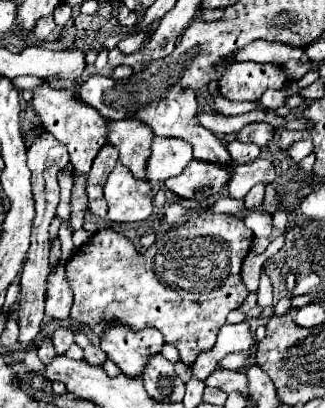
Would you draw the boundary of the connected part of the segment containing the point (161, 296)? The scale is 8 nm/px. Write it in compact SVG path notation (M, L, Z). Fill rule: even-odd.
M201 215L177 229L169 229L159 235L157 241L145 251L137 251L132 242L115 231L99 229L91 241L75 251L65 267L75 301L71 307L71 321L89 325L97 335L101 333L101 321L117 319L135 329L155 327L163 333L165 343L171 343L185 365L191 365L199 351L211 349L217 339L217 331L225 325L229 311L237 309L247 297L247 287L241 281L241 263L253 243L253 231L245 227L239 217L233 215Z

